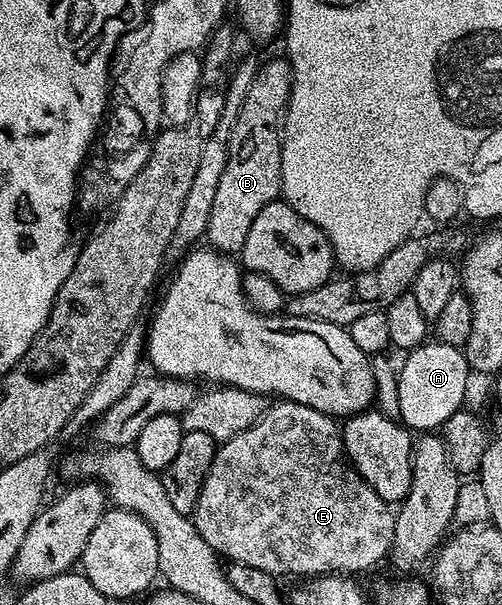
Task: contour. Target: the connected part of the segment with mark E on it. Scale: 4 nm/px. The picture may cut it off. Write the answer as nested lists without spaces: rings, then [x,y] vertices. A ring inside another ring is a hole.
[[[287,400],[277,401],[277,406],[269,405],[263,416],[258,419],[254,424],[250,424],[250,428],[246,428],[242,432],[238,432],[238,436],[233,438],[223,439],[216,447],[216,455],[214,460],[210,464],[210,468],[206,472],[204,477],[204,483],[200,485],[200,495],[196,498],[196,509],[194,511],[194,521],[198,532],[202,536],[202,540],[206,540],[206,544],[210,544],[210,548],[216,551],[217,555],[221,559],[227,560],[228,562],[241,562],[242,564],[251,564],[254,568],[262,568],[262,572],[270,572],[277,576],[283,576],[283,574],[300,574],[296,576],[319,576],[322,574],[342,574],[345,576],[356,576],[359,575],[359,570],[368,570],[371,566],[376,566],[380,561],[387,559],[389,557],[392,541],[394,540],[394,524],[396,523],[396,515],[394,513],[393,507],[382,500],[382,496],[378,496],[378,492],[374,492],[374,488],[370,488],[370,484],[364,482],[364,477],[362,477],[356,469],[353,468],[352,463],[348,461],[344,452],[344,440],[342,437],[341,427],[338,425],[337,419],[335,417],[318,412],[314,408],[309,406],[303,406],[297,402],[290,402]]]

